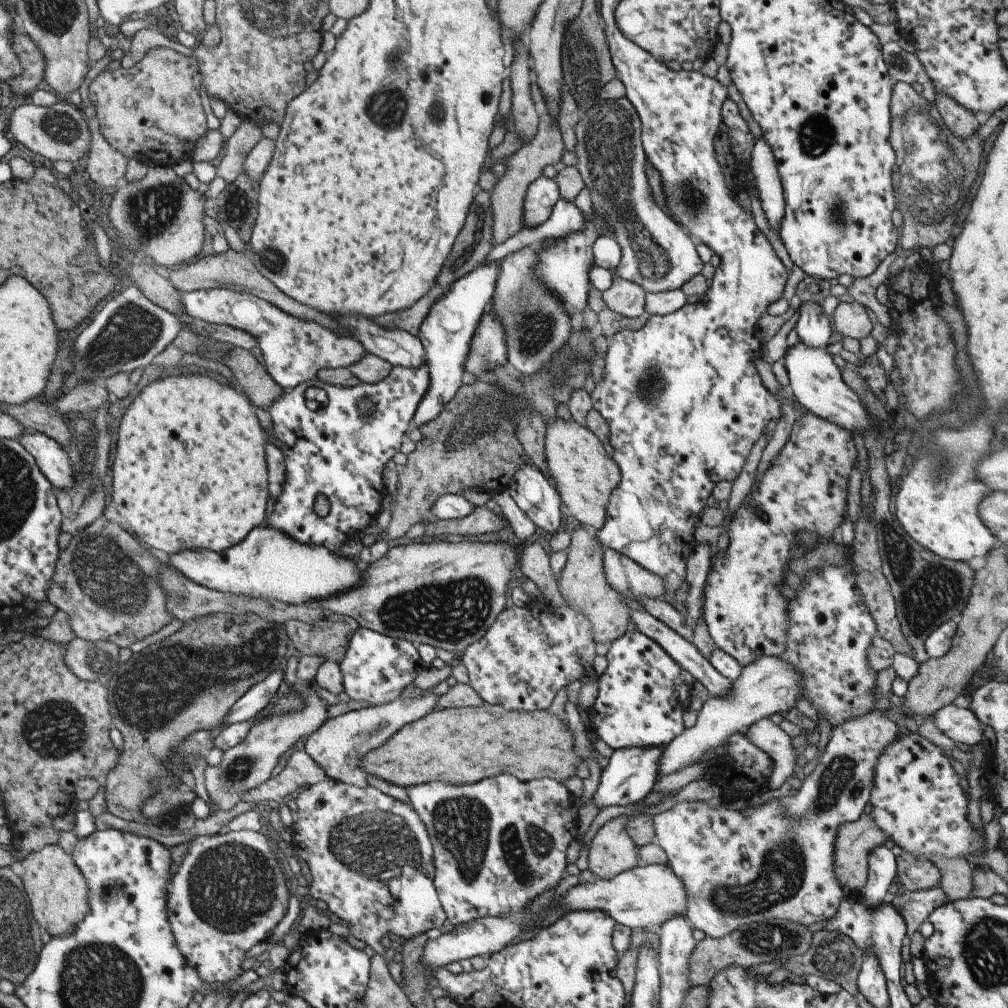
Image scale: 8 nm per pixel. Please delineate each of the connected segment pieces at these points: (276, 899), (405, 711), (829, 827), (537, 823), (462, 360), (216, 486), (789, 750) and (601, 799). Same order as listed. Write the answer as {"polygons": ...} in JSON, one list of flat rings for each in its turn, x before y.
{"polygons":[[[254,830,195,837,170,882,167,898,170,930,188,966,208,984,224,984,242,976,246,971,240,964,249,956,250,948,266,940,288,912,288,902,295,886,286,881,267,838,265,833]],[[425,693,421,698,404,698,378,705,362,708,328,719,322,726,306,738,305,751,308,756,326,772,329,779,342,781,360,788,369,785,368,776,360,768,360,760,386,744,400,728,426,716,435,709,439,696]],[[874,709,872,712,860,716,860,718,852,718,852,720,842,722,842,724,836,724,833,727,830,742,824,748,820,762,812,770,812,774,808,774,808,777,806,777,805,782,802,782,802,786,800,786,800,790,797,790,798,792,796,794,784,796,784,798,774,798,774,800,764,802,760,806,750,806,744,812,738,812,727,807,724,808,723,805,718,806,718,808,712,808,706,802,701,801,683,801,678,802,672,809,653,816,652,822,655,828,655,841,666,853,669,860,669,867,684,882,684,890,686,890,686,896,688,896,685,918,692,927,702,930,706,934,706,937,722,938,726,934,730,934,730,932,736,930,736,928,750,923,761,923,767,920,788,920,788,922,794,922,794,924,808,927,810,924,825,922,826,920,830,920,832,916,836,916,838,907,847,894,842,886,840,886,840,882,836,880,836,876,834,876,834,842,836,842,838,828,842,824,846,824,846,822,858,820,862,816,862,813,868,811,870,790,872,790,872,780,874,770,876,770,876,764,878,764,878,758,880,758,880,754,886,750,886,747,897,737,900,731,902,729,894,721,887,718,887,715,883,711]],[[500,773,478,782,452,786,444,782,408,786,410,802,426,824,434,848,434,886,447,919,453,926,484,917,521,914,528,903,556,888,568,862,566,850,575,836,578,810,564,783,546,777,521,781]],[[500,262,492,264,480,264,471,273,457,280,444,296,438,299,430,308,419,328,417,337,420,339,427,364,430,370,430,386,424,394,422,402,416,409,412,426,420,428,422,424,428,424,440,416,444,406,458,389,462,386,462,374,466,370,466,360,470,354,470,342,474,338,474,332,491,304,494,292,496,292,496,280,500,274]],[[175,375,154,380,136,396,122,416,114,464,112,464,112,504,123,521,130,526,130,531,140,538,146,546,155,553,167,557,183,550,214,550,225,549,242,542,248,533,256,526,267,520,266,507,269,496,268,462,266,462,266,444,270,442,268,436,260,426,258,416,254,412,255,406,234,383,221,382,204,375]],[[769,718,752,723,744,732,744,736,754,746,764,750,774,760,774,774,770,776,770,784,758,794,780,788,788,777,795,774,794,769,797,768,799,754,791,742,792,738]],[[648,746,648,748,622,748,616,749,608,761,608,766,601,772,598,789,592,797,596,808,608,808,608,806,628,806,640,802,642,798,652,791,652,787,660,777,658,764,660,756,664,752,664,746]]]}

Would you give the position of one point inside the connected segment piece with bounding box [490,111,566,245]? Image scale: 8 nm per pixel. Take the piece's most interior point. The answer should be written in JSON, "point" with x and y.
{"point":[546,149]}

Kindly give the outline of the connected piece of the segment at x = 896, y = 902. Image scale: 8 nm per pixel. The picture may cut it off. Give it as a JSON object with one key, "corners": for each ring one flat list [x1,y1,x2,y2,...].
{"corners":[[940,887,908,892,901,889,897,894,889,895,886,903,892,904,892,908,898,910,898,914,904,918,908,926,906,940,912,938,914,932,920,930,922,923,929,920,930,914,946,904,946,894]]}

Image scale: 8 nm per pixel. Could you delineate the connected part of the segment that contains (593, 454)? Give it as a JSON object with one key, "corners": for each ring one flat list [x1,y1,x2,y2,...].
{"corners":[[556,418,545,428,546,466,552,480,556,482,561,502,581,522,581,526,590,524,598,531,602,530,606,522,606,506,610,502,610,494,620,482,620,468,606,454,604,444,588,427,584,428,574,420,561,421]]}

